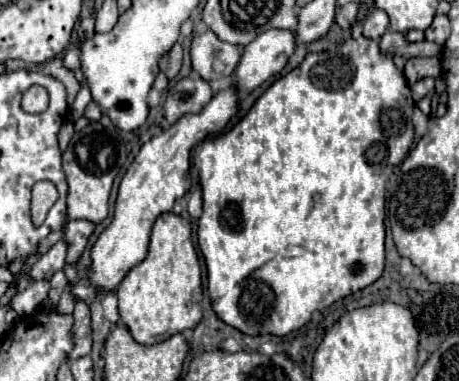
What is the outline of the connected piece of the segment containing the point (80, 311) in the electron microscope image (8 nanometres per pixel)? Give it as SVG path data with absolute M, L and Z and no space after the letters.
M77 300L75 302L75 310L73 310L73 318L75 318L75 326L73 326L73 340L75 340L75 348L69 354L69 360L79 358L79 356L87 356L91 352L91 312L89 312L89 304L85 300Z

